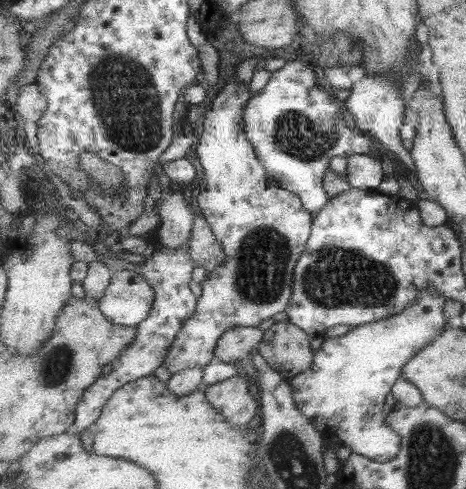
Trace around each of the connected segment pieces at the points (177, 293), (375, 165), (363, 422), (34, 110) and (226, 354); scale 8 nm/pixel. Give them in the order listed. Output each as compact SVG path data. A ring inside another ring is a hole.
M192 233L189 242L183 244L181 248L177 248L175 253L154 252L147 257L147 262L140 264L138 270L135 271L145 276L153 289L156 290L156 301L149 313L148 320L136 327L138 329L137 339L133 340L133 343L121 353L121 358L115 363L112 371L108 375L103 375L92 387L86 390L81 403L77 407L76 424L73 427L75 434L83 433L100 419L108 401L121 386L153 375L153 372L165 362L171 344L177 340L177 336L181 333L186 322L194 316L199 299L191 289L193 268L196 266L192 255L193 238L194 234Z
M356 154L347 159L348 181L355 188L377 190L387 176L381 162L371 154Z
M428 289L420 293L415 306L401 315L350 328L344 336L324 340L312 366L291 380L297 407L318 429L331 436L335 433L353 453L383 463L393 460L401 450L402 438L385 424L382 406L402 376L405 364L449 327L443 314L445 300L449 299Z
M38 83L21 86L13 109L13 116L19 121L37 123L47 111L48 100Z
M237 327L227 331L216 346L216 360L234 364L239 359L248 358L257 350L264 335L261 328Z

